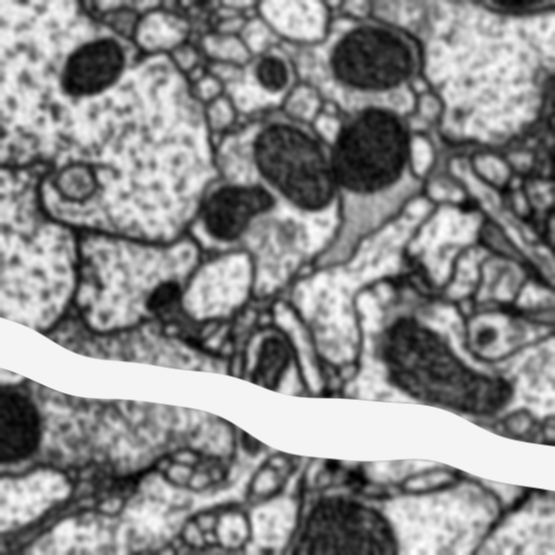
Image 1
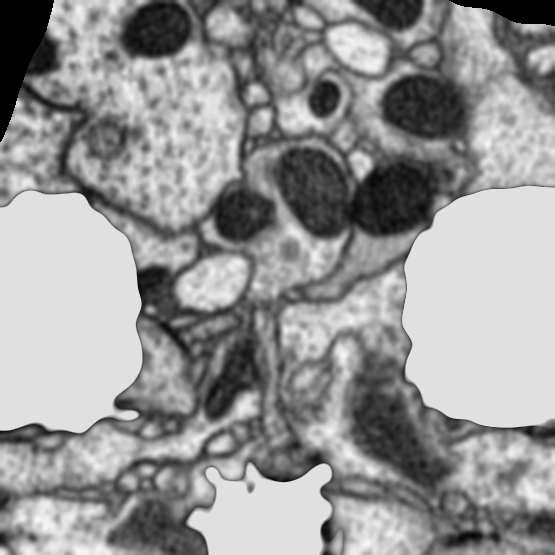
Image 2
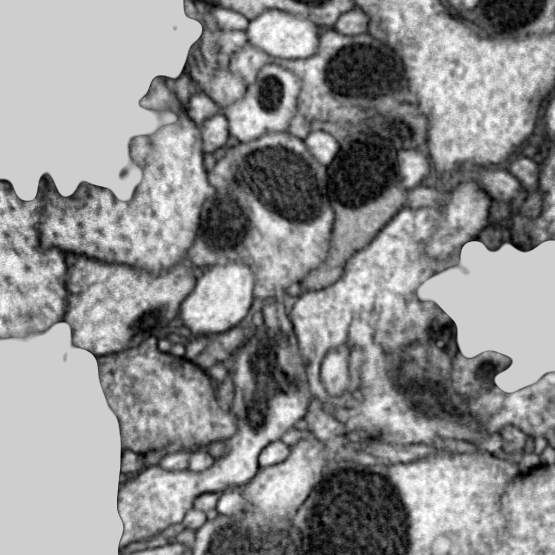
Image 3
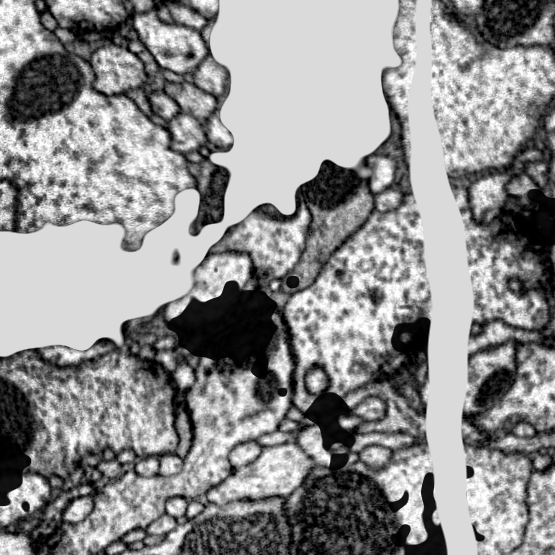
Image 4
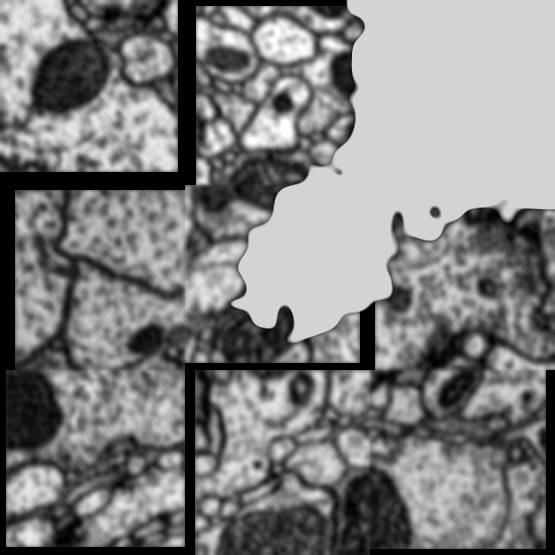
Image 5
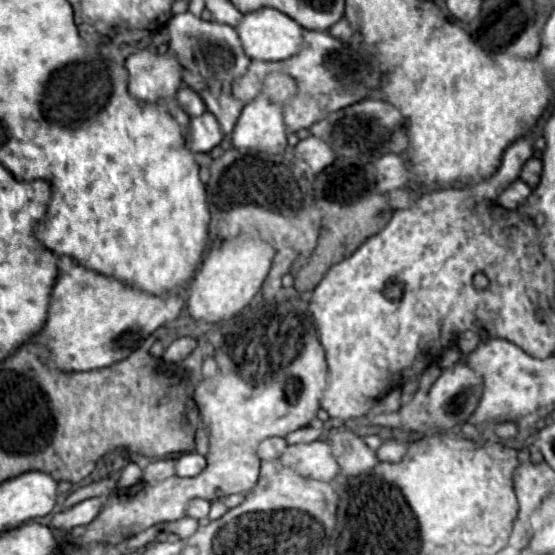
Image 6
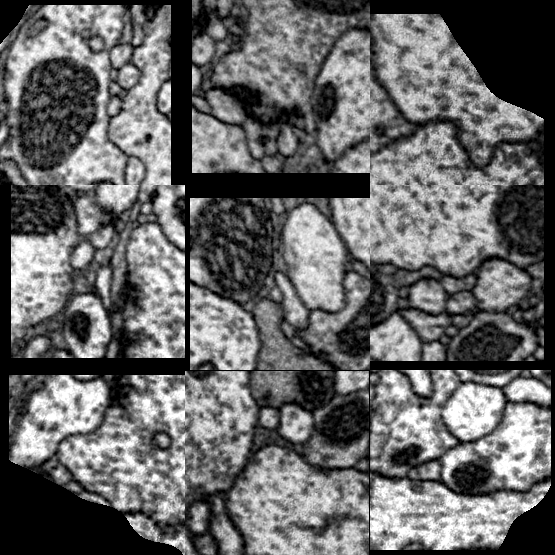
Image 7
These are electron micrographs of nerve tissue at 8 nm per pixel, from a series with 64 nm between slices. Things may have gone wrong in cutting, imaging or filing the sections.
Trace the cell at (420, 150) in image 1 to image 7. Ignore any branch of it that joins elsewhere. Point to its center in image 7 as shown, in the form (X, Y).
(295, 425)

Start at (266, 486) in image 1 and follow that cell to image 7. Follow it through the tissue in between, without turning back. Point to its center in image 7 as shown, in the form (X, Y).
(134, 172)

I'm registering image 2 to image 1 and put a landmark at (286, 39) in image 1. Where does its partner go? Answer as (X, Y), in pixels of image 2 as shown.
(347, 68)

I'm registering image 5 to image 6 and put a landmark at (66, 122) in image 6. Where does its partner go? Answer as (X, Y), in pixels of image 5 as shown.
(59, 109)

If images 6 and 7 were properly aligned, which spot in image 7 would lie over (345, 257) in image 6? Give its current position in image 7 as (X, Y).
(258, 356)

